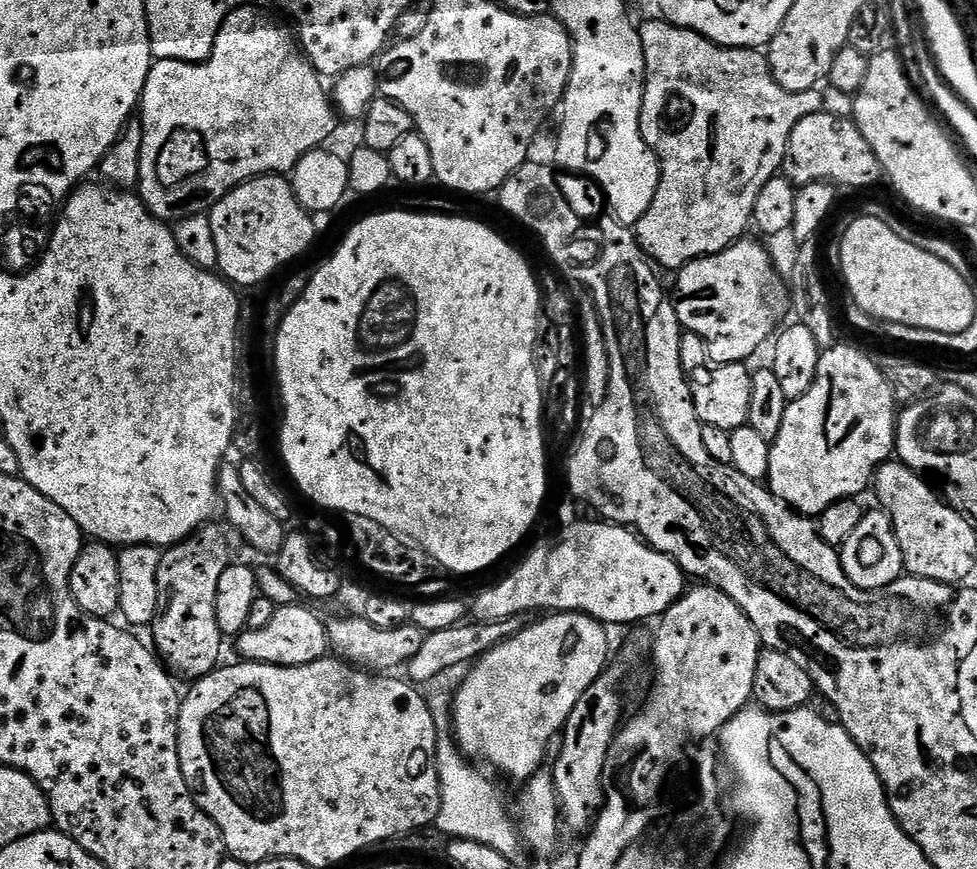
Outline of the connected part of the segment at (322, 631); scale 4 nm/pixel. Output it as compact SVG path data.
M300 604L277 607L274 618L262 626L262 630L245 630L235 641L236 648L245 661L253 664L280 664L283 668L293 668L323 660L329 655L328 629L325 621L320 621L308 608Z

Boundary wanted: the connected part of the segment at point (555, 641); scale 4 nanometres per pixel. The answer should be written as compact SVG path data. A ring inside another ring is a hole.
M557 612L545 617L545 620L537 624L535 621L514 634L514 638L503 640L475 661L467 669L468 677L456 692L456 701L450 704L450 724L457 748L473 761L489 760L498 771L513 776L519 782L531 780L545 767L544 755L563 733L570 710L578 706L578 698L582 698L582 694L586 694L586 690L590 690L590 686L609 667L609 629L600 621L582 612Z

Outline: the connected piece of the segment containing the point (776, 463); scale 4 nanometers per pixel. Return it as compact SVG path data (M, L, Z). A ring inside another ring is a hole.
M843 342L823 349L814 386L810 386L810 390L806 390L802 398L789 403L782 418L782 426L775 440L771 441L767 487L775 490L779 499L793 512L809 518L820 517L839 500L859 497L859 492L864 492L867 488L869 491L877 468L893 459L897 419L898 401L892 384L885 378L875 359L871 360L862 349Z

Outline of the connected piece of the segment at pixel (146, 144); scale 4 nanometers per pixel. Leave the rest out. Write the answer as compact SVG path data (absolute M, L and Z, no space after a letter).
M251 6L236 8L229 12L228 17L222 22L214 50L200 63L191 64L181 60L156 60L153 63L138 105L138 119L144 128L142 170L140 171L138 195L147 208L160 220L175 222L187 216L199 216L207 213L223 196L233 192L239 184L244 184L248 180L254 179L255 176L291 173L295 164L307 152L313 152L315 148L329 143L327 140L331 138L332 131L336 128L337 109L330 99L329 89L324 89L325 81L304 55L297 37L291 31L289 32L284 28L275 28L266 17L259 16Z

